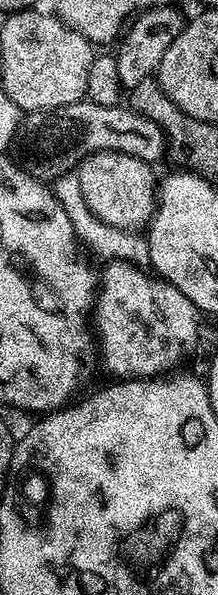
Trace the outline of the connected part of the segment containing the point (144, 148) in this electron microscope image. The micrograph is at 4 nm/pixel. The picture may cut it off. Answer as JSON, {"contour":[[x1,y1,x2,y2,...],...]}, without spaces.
{"contour":[[89,104,87,108,81,111,80,117,72,113,76,111,41,113,33,116,29,125,27,122,23,126,18,137,21,157,19,160,39,181,52,183,55,177,60,177,63,173,71,174,85,157,95,152,125,153,149,163,157,163,156,161,166,157,168,139,164,136,162,127,158,127,158,123,138,115,123,104]]}

